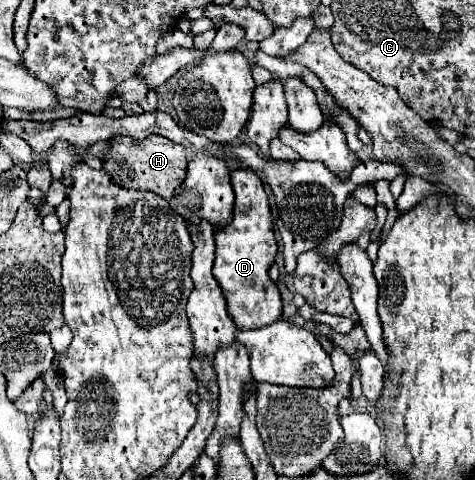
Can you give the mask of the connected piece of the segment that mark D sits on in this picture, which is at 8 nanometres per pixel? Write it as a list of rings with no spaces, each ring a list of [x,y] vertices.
[[[240,168],[230,174],[230,182],[234,188],[234,208],[232,220],[224,228],[216,228],[216,260],[214,260],[214,276],[218,278],[228,314],[240,330],[254,330],[260,326],[268,326],[276,322],[282,314],[282,300],[276,284],[270,280],[268,270],[276,258],[276,240],[272,230],[272,214],[268,206],[268,196],[264,192],[264,184],[254,170]]]

